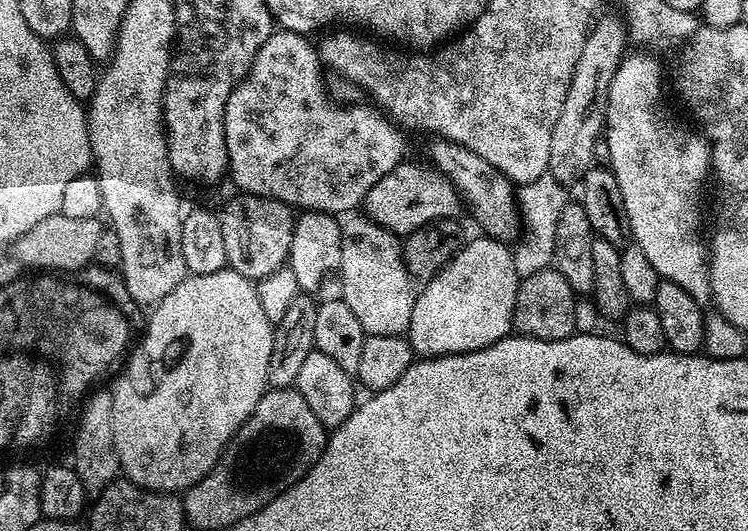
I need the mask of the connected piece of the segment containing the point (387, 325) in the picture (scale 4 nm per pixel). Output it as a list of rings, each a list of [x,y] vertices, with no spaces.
[[[349,215],[340,225],[339,276],[339,295],[346,306],[350,306],[354,318],[358,318],[358,326],[362,326],[365,336],[404,336],[407,333],[417,289],[404,265],[401,237],[378,226],[369,216]]]

